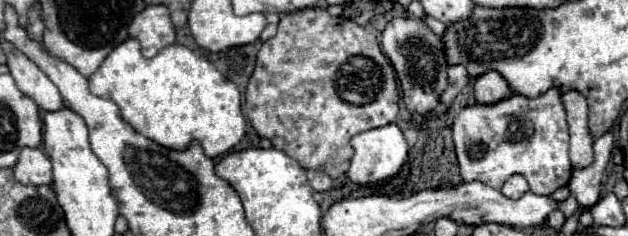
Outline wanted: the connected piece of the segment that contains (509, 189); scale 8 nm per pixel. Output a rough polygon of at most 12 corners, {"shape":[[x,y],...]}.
{"shape":[[514,174],[502,186],[508,198],[520,198],[528,192],[528,182]]}

